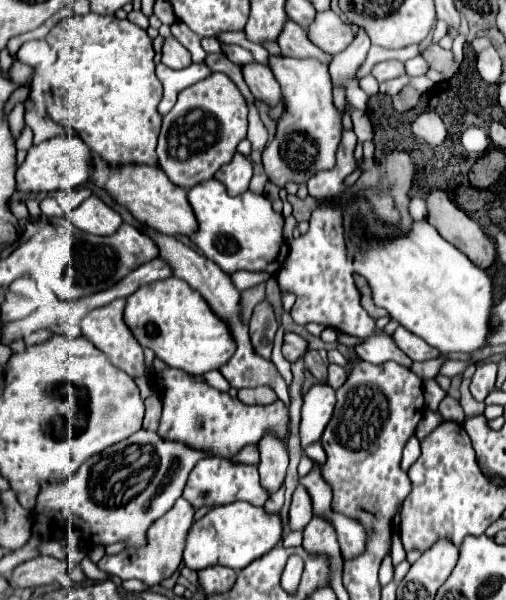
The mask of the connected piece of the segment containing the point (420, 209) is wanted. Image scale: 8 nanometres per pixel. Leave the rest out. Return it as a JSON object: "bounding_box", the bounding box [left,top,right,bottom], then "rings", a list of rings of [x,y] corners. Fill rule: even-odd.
{"bounding_box":[411,198,427,220],"rings":[[[413,198],[411,200],[411,216],[415,218],[415,220],[427,220],[427,204],[425,204],[425,200],[421,200],[421,198]]]}

